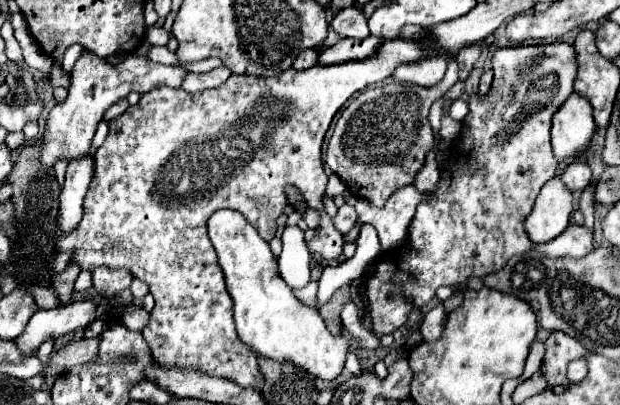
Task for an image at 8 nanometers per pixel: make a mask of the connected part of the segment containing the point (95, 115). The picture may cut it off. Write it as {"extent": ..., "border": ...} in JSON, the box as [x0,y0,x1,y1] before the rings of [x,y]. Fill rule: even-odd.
{"extent":[39,52,185,168],"border":[[[85,52],[79,62],[75,64],[73,70],[73,80],[69,88],[69,96],[63,104],[55,106],[45,124],[45,134],[43,134],[43,148],[39,154],[39,162],[43,168],[53,168],[55,162],[59,160],[79,160],[87,156],[91,148],[93,134],[97,130],[97,124],[103,120],[103,112],[117,102],[119,98],[125,98],[129,92],[139,92],[147,94],[159,86],[169,86],[169,88],[179,88],[185,70],[181,66],[165,66],[165,64],[155,64],[147,56],[137,56],[131,54],[131,58],[123,58],[119,64],[109,64],[107,60],[97,58],[93,52]]]}

